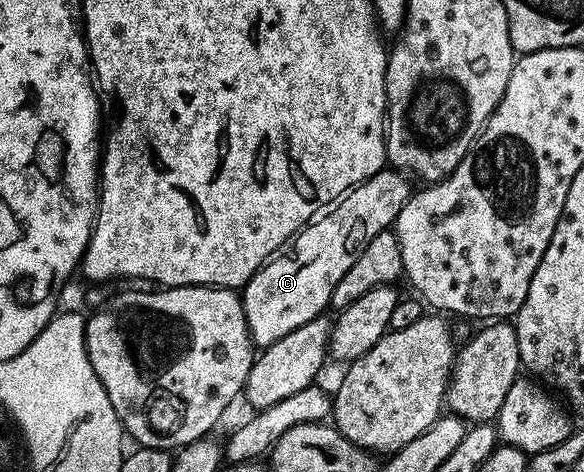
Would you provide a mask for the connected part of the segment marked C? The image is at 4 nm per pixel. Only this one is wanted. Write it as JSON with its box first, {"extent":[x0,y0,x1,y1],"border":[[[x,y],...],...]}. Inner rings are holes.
{"extent":[240,168,412,347],"border":[[[393,168],[382,169],[367,182],[346,191],[321,216],[307,222],[290,239],[288,248],[275,254],[247,280],[241,287],[240,297],[255,347],[270,346],[280,340],[280,336],[288,336],[288,332],[319,317],[325,311],[322,309],[330,306],[336,284],[344,272],[356,264],[358,254],[370,243],[372,236],[393,227],[400,208],[410,199],[412,186],[409,184],[407,175]]]}

